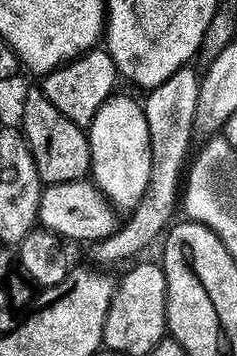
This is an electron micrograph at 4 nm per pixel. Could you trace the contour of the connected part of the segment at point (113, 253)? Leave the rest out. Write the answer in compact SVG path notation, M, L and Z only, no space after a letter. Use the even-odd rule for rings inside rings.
M194 67L181 69L168 83L149 90L147 101L144 101L148 131L152 143L152 179L148 183L148 191L144 191L144 199L129 214L130 222L123 224L117 233L113 233L106 241L99 241L93 246L94 257L99 266L118 265L137 253L142 253L154 240L161 238L171 224L170 216L180 205L180 186L191 160L190 144L196 138L196 107L200 103L202 77Z

